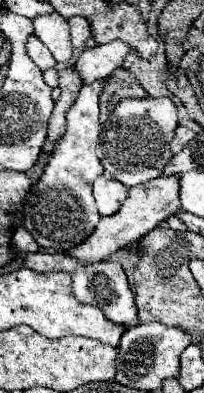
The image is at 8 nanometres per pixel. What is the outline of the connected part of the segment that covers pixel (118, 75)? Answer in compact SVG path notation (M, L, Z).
M115 69L109 81L105 83L103 93L111 93L111 109L115 109L115 105L123 97L133 97L133 99L147 97L145 89L139 85L139 81L131 73L127 73L127 69Z

